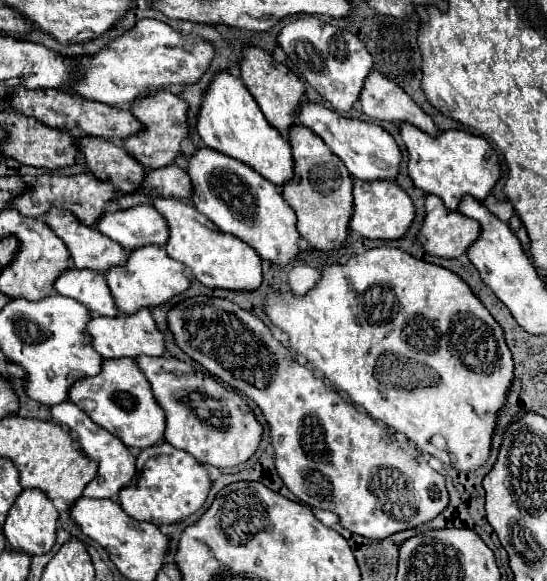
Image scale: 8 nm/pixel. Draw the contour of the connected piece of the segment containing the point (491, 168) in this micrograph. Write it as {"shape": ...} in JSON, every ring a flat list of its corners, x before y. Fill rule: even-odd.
{"shape":[[409,123,401,125,401,137,409,151,409,175,415,187,441,197,447,209,457,211,465,195,485,201,495,183,501,179,499,157,497,153,493,157,493,147,483,137,475,137,465,131,445,131,433,139]]}

